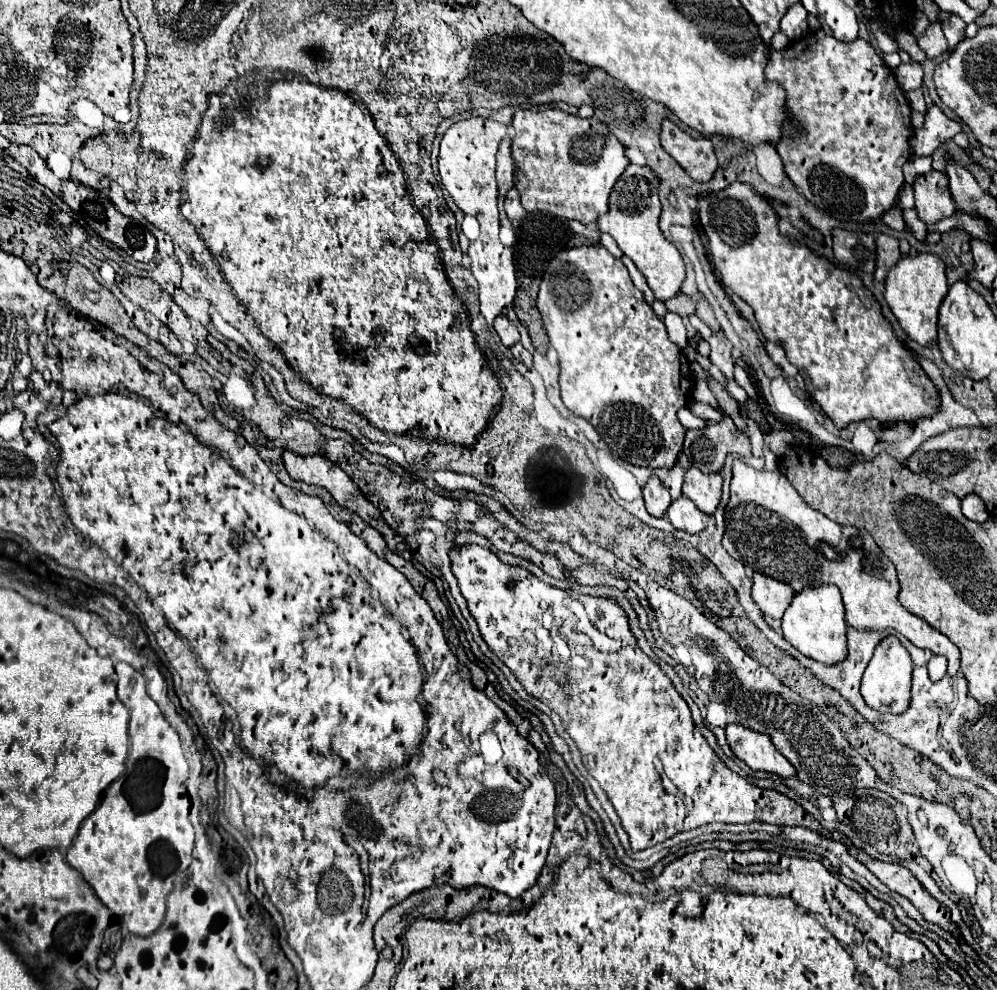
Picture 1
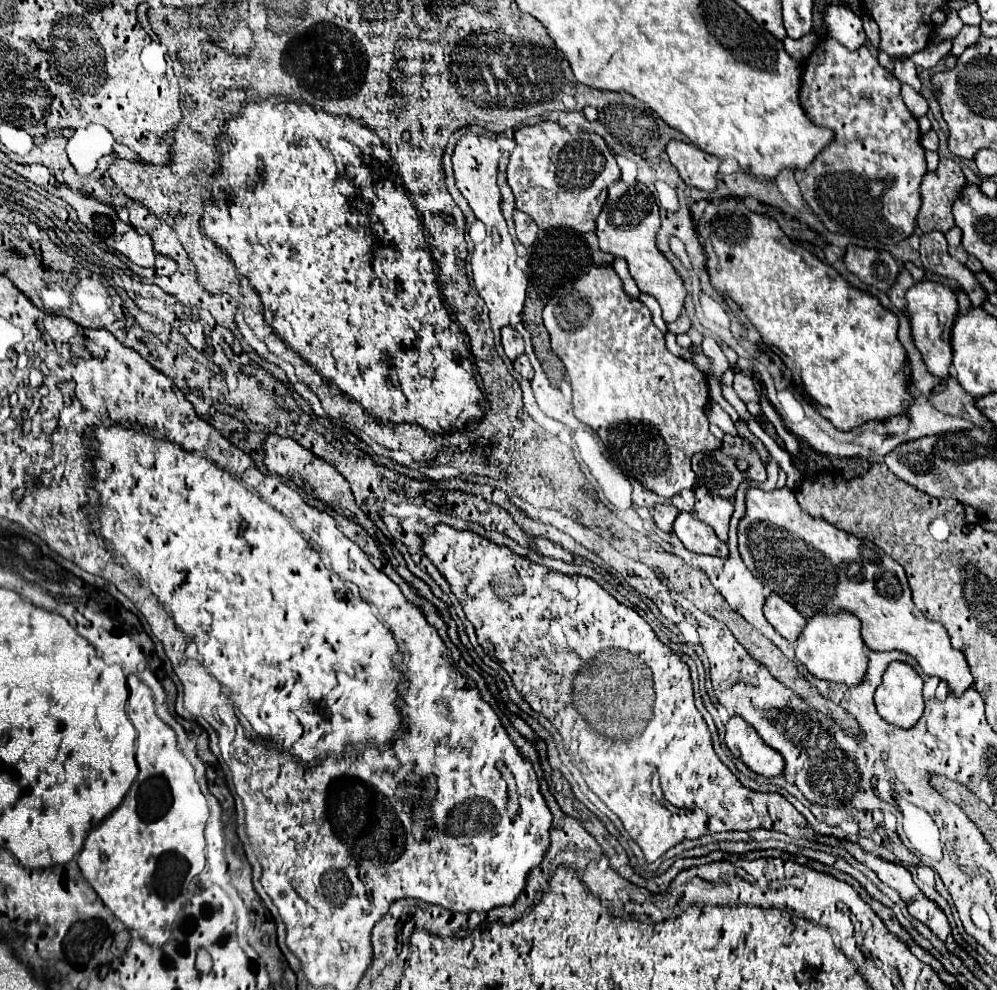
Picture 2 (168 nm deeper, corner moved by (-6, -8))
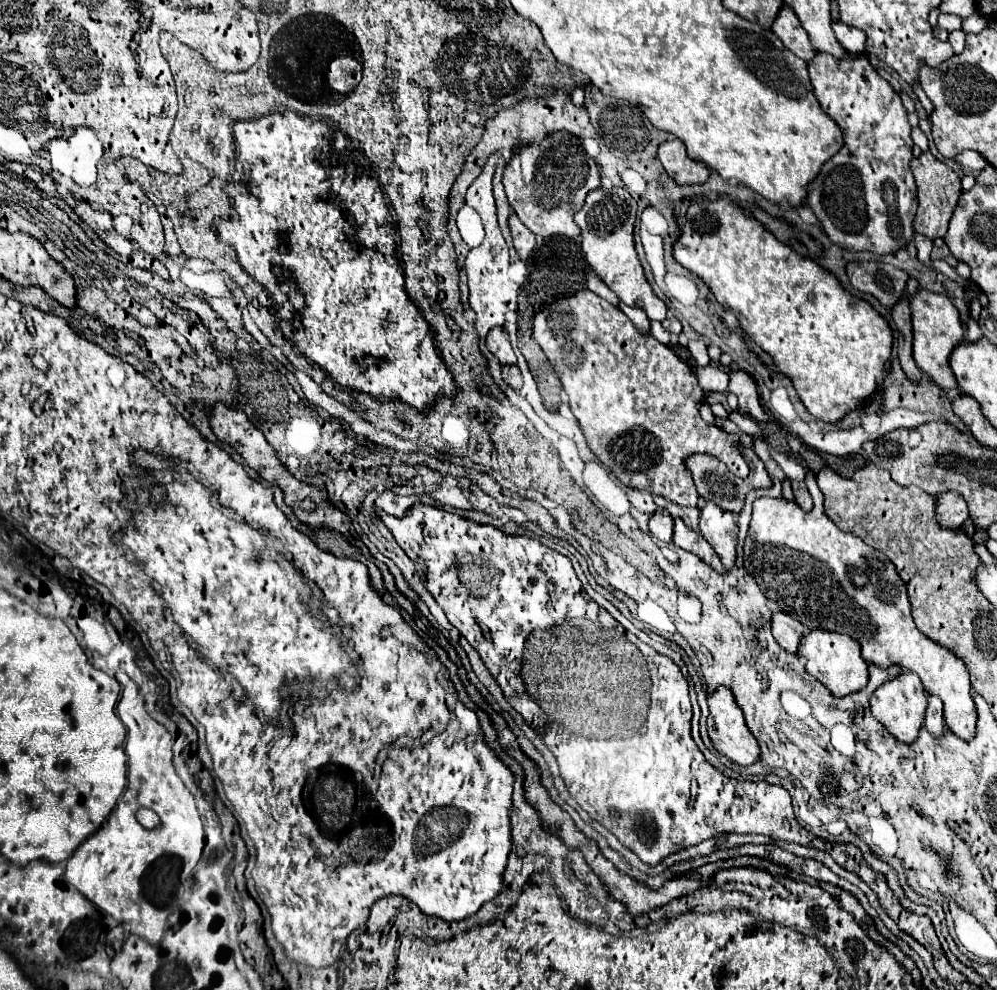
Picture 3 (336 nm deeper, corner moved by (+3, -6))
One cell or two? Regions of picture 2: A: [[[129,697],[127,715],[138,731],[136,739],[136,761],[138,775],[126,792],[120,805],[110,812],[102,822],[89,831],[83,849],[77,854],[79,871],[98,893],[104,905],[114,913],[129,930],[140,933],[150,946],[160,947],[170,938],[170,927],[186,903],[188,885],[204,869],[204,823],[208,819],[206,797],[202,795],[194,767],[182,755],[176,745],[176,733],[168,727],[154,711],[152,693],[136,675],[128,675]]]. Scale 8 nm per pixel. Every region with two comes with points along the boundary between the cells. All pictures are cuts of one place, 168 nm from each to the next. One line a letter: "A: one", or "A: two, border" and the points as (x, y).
A: one

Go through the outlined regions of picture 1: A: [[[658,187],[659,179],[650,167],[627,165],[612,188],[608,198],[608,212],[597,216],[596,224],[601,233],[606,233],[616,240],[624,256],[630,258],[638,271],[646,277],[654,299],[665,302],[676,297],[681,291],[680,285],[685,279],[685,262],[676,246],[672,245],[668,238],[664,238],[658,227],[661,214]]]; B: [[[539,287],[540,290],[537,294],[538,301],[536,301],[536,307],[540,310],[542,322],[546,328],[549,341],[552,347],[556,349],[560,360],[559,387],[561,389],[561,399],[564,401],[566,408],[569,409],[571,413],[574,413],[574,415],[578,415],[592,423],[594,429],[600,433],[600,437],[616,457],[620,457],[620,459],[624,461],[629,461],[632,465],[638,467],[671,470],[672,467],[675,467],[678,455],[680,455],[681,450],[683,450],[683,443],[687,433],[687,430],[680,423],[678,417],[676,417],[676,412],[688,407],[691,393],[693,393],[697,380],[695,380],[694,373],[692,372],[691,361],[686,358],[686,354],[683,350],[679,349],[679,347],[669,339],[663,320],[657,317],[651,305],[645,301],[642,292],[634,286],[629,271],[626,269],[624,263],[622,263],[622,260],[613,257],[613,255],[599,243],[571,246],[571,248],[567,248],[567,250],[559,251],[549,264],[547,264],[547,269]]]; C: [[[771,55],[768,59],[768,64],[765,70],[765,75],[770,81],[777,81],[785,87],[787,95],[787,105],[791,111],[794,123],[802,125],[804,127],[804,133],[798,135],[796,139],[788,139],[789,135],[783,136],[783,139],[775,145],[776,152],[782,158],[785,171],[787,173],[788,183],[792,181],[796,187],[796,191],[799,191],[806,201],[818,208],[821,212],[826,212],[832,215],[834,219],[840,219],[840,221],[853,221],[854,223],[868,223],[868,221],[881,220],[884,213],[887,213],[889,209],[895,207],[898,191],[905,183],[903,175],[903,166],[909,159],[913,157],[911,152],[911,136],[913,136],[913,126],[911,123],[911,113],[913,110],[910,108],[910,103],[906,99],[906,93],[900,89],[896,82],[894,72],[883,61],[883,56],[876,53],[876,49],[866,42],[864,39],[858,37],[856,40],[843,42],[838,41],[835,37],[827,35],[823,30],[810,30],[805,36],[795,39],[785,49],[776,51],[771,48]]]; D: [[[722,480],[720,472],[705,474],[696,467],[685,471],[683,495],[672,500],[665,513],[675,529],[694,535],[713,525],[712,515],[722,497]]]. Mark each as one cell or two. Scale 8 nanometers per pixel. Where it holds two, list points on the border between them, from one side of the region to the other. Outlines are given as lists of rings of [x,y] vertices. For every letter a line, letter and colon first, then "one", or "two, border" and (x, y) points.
A: one
B: one
C: one
D: two, border (683, 495), (687, 496), (699, 510), (711, 516)

